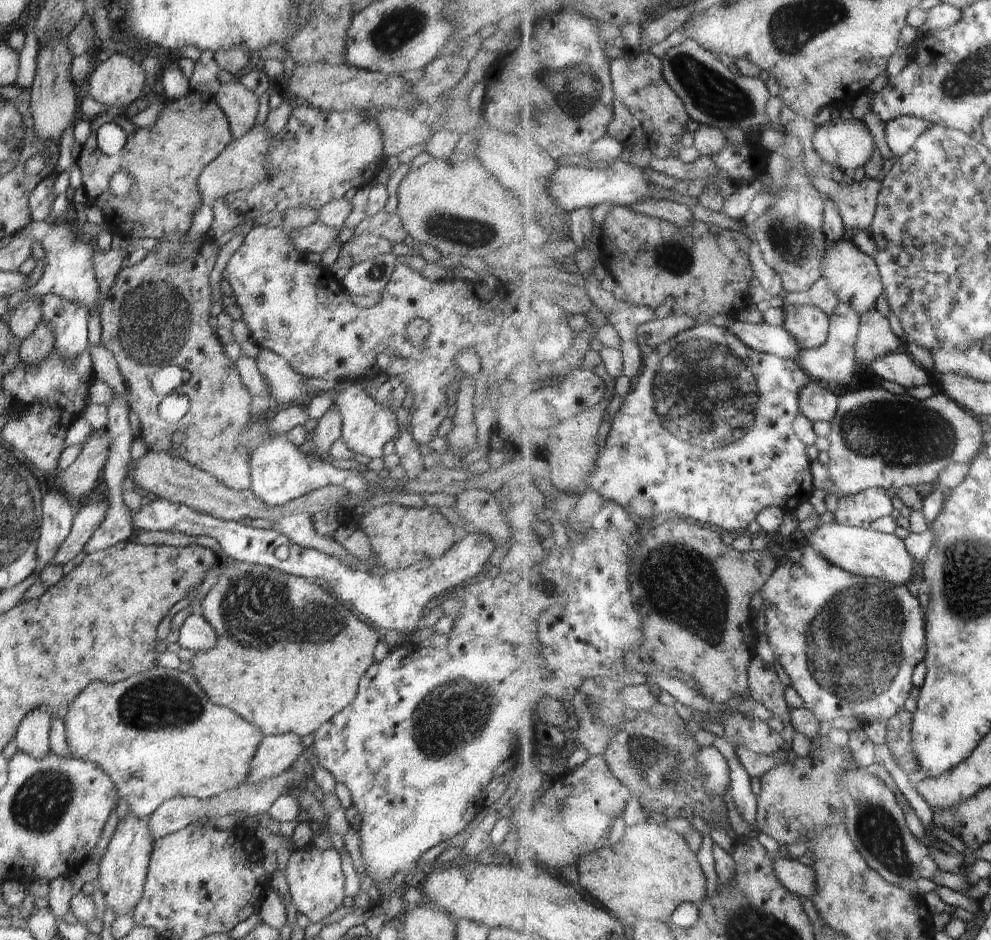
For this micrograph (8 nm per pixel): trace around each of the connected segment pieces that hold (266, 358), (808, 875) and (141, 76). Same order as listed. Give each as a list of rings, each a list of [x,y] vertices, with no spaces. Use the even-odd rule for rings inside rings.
[[[262,349],[255,359],[258,372],[262,374],[268,392],[272,394],[275,404],[292,405],[314,392],[329,391],[338,388],[338,382],[324,382],[320,378],[306,378],[297,374],[282,356],[272,350]]]
[[[777,854],[777,873],[780,880],[793,892],[801,897],[813,900],[817,891],[817,869],[808,864],[809,860],[802,855],[792,862],[790,857]]]
[[[114,53],[94,68],[89,96],[105,106],[127,108],[146,92],[145,81],[145,72],[136,60]]]

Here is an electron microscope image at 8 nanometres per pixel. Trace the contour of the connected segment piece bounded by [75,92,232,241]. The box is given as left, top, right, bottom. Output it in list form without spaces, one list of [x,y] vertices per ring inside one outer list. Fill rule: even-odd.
[[[186,94],[178,100],[164,101],[164,108],[158,114],[152,128],[132,126],[122,116],[112,115],[112,120],[126,132],[127,142],[116,155],[103,154],[96,146],[96,132],[100,129],[100,116],[90,121],[92,132],[89,140],[81,147],[80,155],[75,160],[82,172],[82,182],[86,191],[87,204],[96,205],[104,215],[105,223],[112,235],[122,238],[154,238],[158,240],[179,241],[192,226],[194,212],[204,204],[204,198],[198,190],[198,178],[202,170],[213,162],[232,141],[232,132],[227,117],[218,107],[214,96],[209,94]],[[116,172],[128,172],[134,178],[134,184],[128,194],[112,194],[108,182]]]

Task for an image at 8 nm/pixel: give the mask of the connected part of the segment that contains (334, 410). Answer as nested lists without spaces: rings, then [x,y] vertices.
[[[334,405],[318,420],[315,428],[314,438],[306,447],[314,458],[322,459],[322,456],[329,455],[332,444],[341,438],[342,417],[341,408]]]

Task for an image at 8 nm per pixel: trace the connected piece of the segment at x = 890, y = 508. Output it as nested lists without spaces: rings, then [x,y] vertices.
[[[879,487],[868,488],[868,490],[864,490],[859,494],[851,494],[844,495],[840,498],[838,494],[836,495],[839,499],[839,507],[836,512],[832,512],[835,516],[835,520],[837,523],[842,525],[851,525],[856,527],[872,527],[872,524],[875,521],[880,520],[880,518],[892,516],[892,512],[894,512],[894,504],[892,504],[892,491],[888,491]]]

